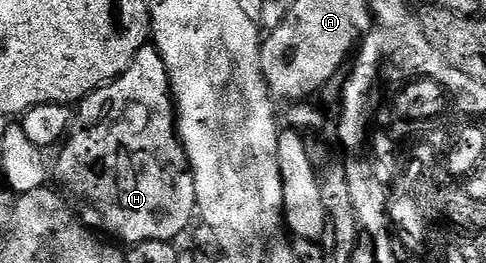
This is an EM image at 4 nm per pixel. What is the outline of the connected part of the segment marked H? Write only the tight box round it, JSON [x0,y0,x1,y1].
[58,49,196,245]

